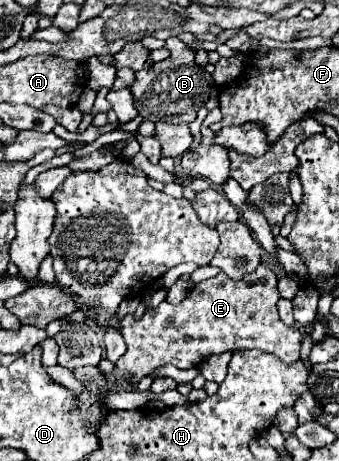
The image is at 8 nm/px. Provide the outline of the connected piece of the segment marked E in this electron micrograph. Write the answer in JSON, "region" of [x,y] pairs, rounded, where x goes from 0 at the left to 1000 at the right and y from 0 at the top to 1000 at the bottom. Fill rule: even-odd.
{"region":[[[764,575],[752,592],[723,597],[711,610],[681,610],[670,597],[646,592],[640,601],[569,618],[552,644],[522,662],[481,653],[469,666],[434,670],[428,683],[398,696],[392,683],[375,683],[357,696],[357,727],[375,761],[351,787],[339,787],[327,822],[310,805],[298,805],[298,813],[327,831],[392,839],[481,792],[504,787],[528,800],[563,800],[617,770],[699,757],[770,757],[858,792],[882,779],[888,727],[823,692],[817,653],[817,597],[782,575]]]}

